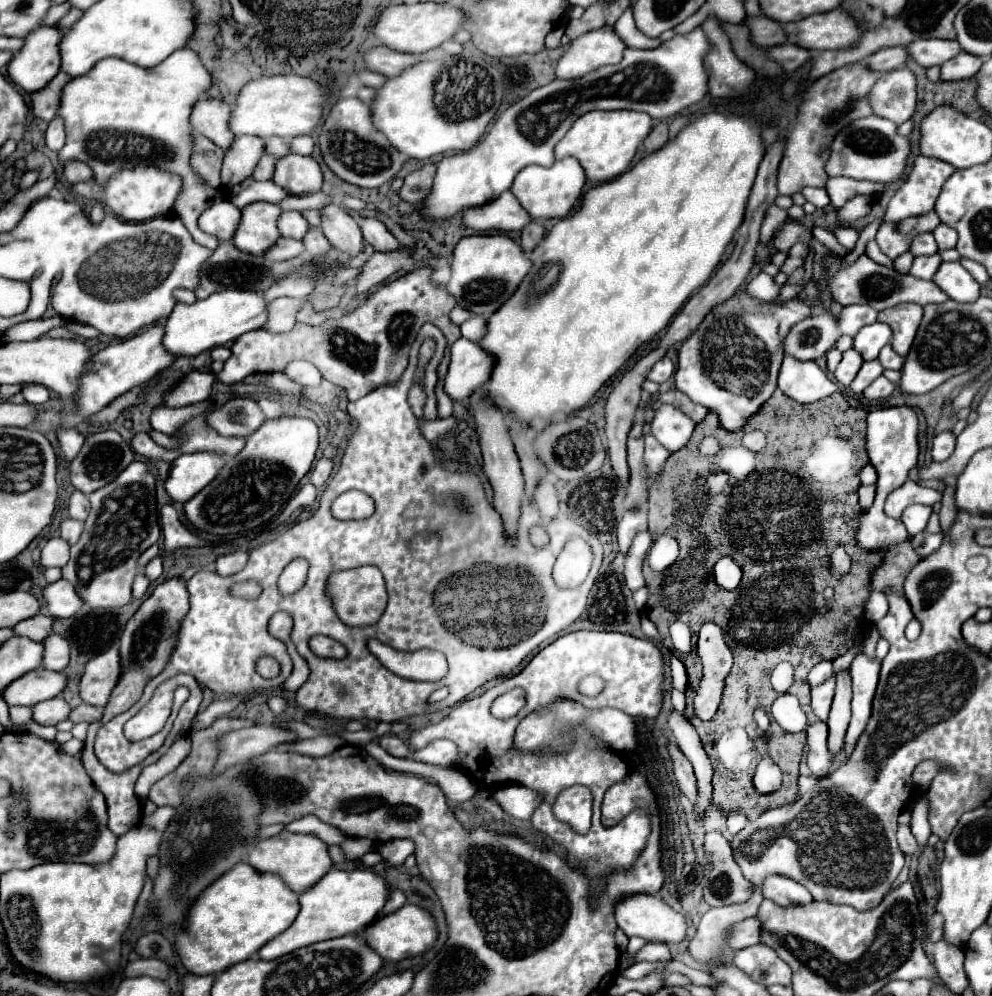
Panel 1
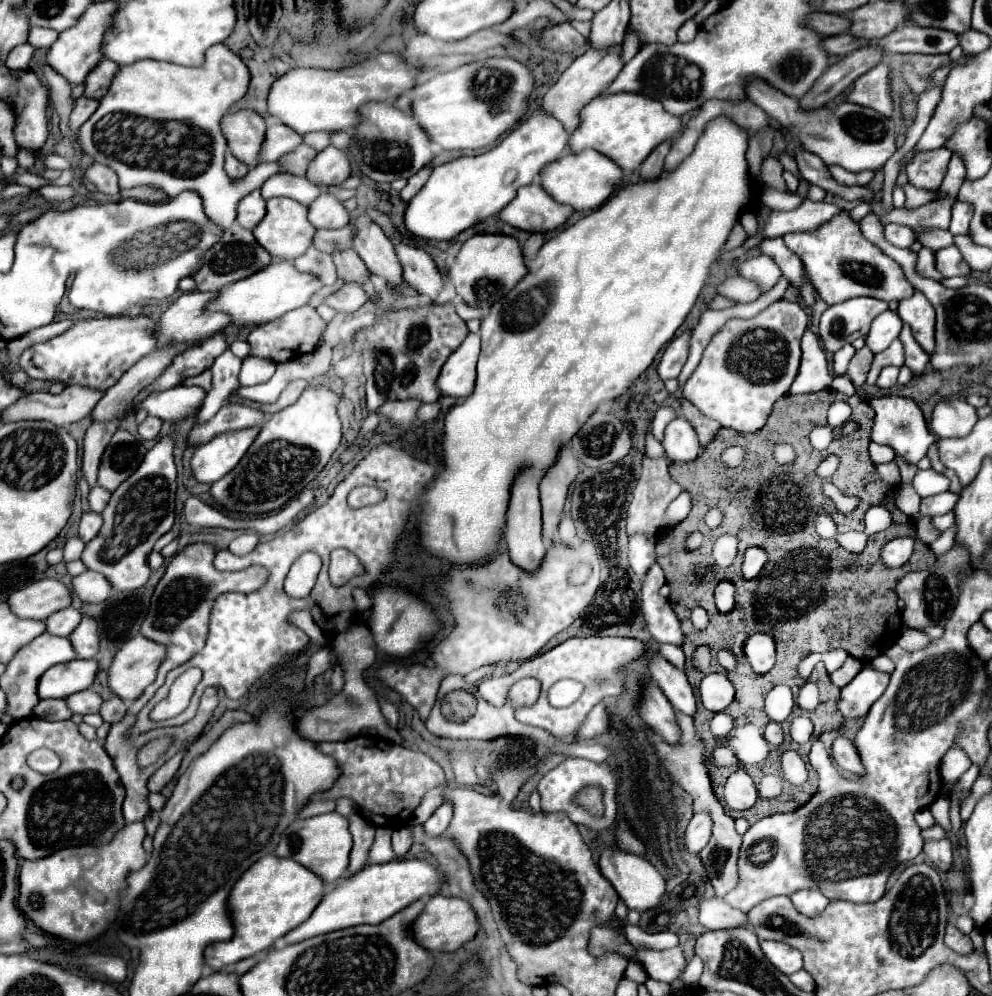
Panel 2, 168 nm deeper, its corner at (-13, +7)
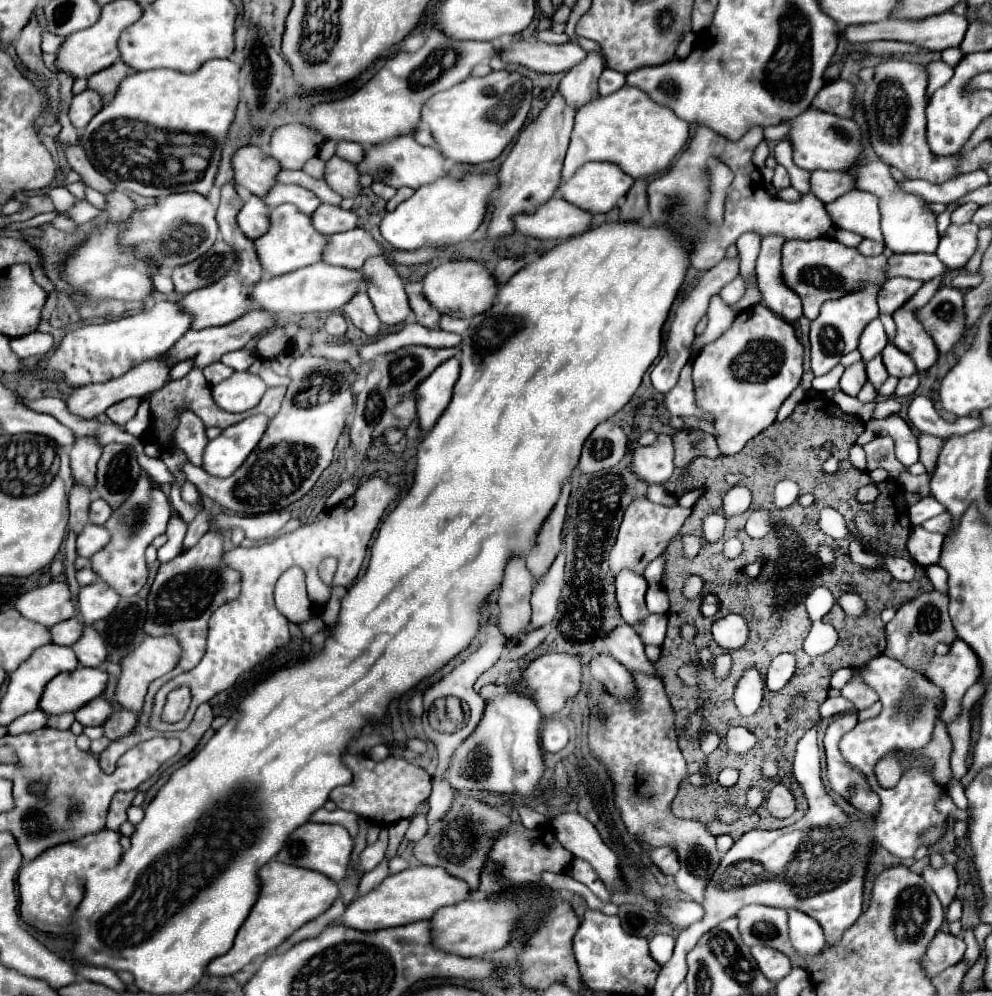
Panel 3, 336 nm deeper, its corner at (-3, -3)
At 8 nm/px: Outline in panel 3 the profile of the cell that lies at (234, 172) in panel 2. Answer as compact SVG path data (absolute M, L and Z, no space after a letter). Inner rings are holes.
M225 184L221 188L221 202L217 208L217 224L219 224L219 230L223 234L223 240L229 246L233 246L233 250L237 254L237 266L233 266L229 276L221 278L221 282L215 282L213 286L205 286L201 290L195 290L179 302L181 310L191 316L191 328L193 330L203 330L203 328L211 328L211 326L225 326L225 324L237 320L241 314L245 314L249 310L249 302L245 302L245 294L247 294L249 286L253 286L253 282L263 276L261 264L257 262L257 252L253 252L253 242L241 234L239 226L235 222L235 216L239 214L241 206L243 206L243 200L237 194L235 186Z

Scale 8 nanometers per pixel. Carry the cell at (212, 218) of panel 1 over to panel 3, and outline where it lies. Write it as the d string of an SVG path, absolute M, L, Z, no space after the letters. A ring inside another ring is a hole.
M251 196L237 214L237 224L249 240L255 240L269 228L269 208L259 196Z

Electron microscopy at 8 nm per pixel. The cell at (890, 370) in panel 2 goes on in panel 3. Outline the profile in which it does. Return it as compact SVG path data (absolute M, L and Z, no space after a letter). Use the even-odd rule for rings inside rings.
M881 356L879 358L873 358L873 360L869 360L867 364L865 364L865 368L867 368L867 378L869 378L869 382L875 386L875 390L879 390L881 388L881 384L887 380L887 370L885 370L885 366L883 366L883 362L881 362Z

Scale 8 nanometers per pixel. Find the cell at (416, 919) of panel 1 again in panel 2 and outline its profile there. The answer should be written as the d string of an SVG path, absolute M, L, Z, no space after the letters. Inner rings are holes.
M441 894L433 896L427 902L423 914L413 924L415 940L431 952L455 952L463 944L473 940L479 934L479 930L481 930L481 926L475 916L475 910L471 906L467 906L465 900L455 898L455 896L441 896Z

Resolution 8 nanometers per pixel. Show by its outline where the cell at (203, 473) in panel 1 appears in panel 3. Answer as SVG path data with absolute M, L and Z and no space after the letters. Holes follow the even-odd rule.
M255 414L253 418L225 428L221 436L207 444L203 452L203 470L217 478L231 476L257 446L267 422L269 418Z

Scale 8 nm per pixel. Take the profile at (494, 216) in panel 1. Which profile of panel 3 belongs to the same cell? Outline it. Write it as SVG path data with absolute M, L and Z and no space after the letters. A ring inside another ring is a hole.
M551 198L531 214L517 214L513 224L523 236L539 240L565 240L583 234L589 228L589 220L591 214L585 214L585 210L569 206L569 202L561 202L561 198Z

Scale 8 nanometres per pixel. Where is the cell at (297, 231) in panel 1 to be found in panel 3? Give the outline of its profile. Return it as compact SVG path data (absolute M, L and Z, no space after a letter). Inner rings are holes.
M321 204L313 214L311 214L311 222L315 230L323 230L319 234L335 234L335 232L347 232L351 228L355 228L357 222L357 214L351 210L343 210L341 206L329 206L329 204Z

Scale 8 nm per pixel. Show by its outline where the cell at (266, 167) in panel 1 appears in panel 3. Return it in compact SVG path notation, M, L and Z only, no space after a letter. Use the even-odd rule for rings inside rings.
M313 156L313 158L303 166L303 170L305 170L309 176L313 176L313 178L321 178L321 176L323 176L323 166L325 166L325 162L323 162L321 158Z

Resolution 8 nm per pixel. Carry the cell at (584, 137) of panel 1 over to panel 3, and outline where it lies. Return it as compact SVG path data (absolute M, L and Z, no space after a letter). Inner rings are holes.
M623 86L621 90L585 104L575 116L571 144L565 156L561 182L571 178L579 166L591 160L617 164L633 178L657 174L669 166L675 154L689 138L689 124L673 114L673 110L655 104L639 88Z

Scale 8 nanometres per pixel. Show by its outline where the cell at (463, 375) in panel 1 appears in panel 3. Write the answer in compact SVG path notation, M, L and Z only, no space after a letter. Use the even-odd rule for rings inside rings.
M449 358L417 388L417 418L423 430L433 428L437 418L447 410L459 370L459 358Z

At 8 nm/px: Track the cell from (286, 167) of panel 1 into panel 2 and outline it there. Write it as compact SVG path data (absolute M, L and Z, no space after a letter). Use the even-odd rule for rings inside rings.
M327 146L307 168L307 178L315 184L341 184L351 176L351 158L347 152Z

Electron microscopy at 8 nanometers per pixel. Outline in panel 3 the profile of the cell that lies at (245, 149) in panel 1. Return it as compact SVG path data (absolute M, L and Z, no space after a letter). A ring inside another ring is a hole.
M287 124L273 132L269 142L271 156L281 164L285 170L301 170L303 164L317 156L323 138L313 134L303 124Z

